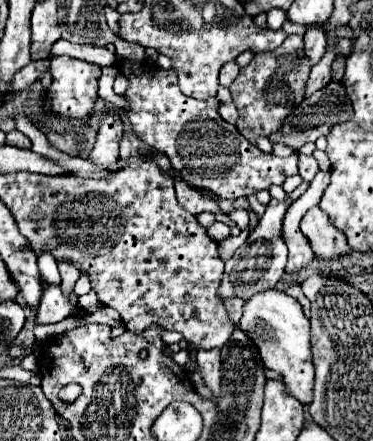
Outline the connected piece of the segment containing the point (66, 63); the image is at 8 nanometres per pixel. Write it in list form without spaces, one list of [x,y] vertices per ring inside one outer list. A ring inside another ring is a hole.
[[[61,55],[61,57],[51,57],[49,73],[53,77],[51,87],[47,89],[47,101],[49,101],[51,109],[59,117],[75,117],[75,119],[87,121],[89,115],[93,113],[93,105],[97,101],[97,79],[101,75],[101,67],[87,63],[87,61],[79,61],[75,57]]]

